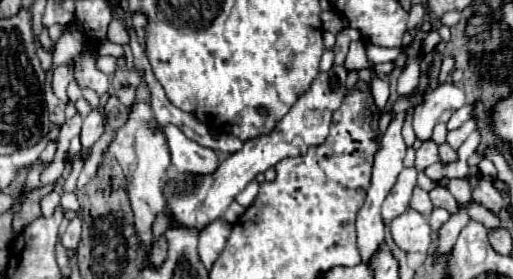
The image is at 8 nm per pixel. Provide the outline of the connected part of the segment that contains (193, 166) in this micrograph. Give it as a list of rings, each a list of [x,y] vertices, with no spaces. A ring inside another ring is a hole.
[[[167,124],[161,130],[167,138],[167,146],[171,152],[171,164],[175,164],[179,172],[209,174],[219,166],[217,154],[211,148],[199,146],[197,142],[187,138],[177,126]]]

